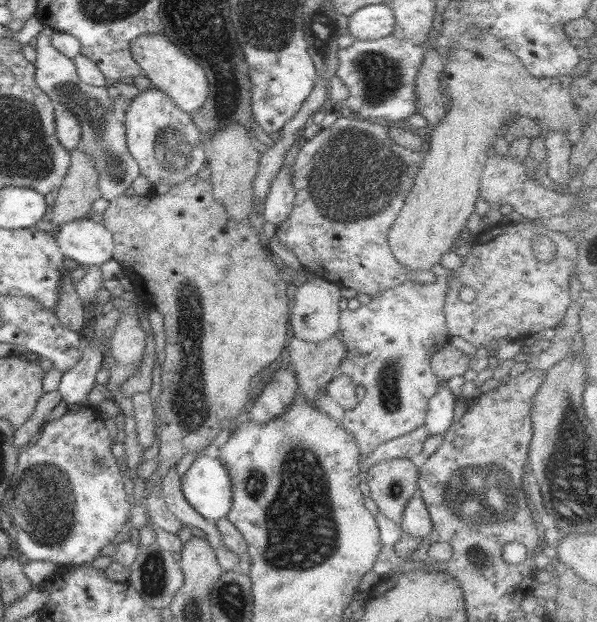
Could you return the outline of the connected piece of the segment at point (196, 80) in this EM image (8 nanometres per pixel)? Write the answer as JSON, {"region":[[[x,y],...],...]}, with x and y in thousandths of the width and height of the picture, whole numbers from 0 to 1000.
{"region":[[[245,53],[229,58],[218,66],[216,79],[223,95],[238,109],[240,121],[255,132],[253,137],[275,148],[302,177],[322,182],[338,174],[348,156],[348,132],[342,113],[312,87],[305,87],[305,80],[288,71],[275,55]]]}

